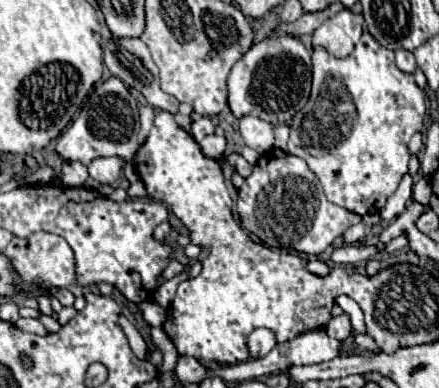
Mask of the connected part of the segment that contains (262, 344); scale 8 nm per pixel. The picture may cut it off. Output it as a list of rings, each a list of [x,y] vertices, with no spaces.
[[[255,328],[249,336],[249,354],[251,358],[263,358],[267,356],[277,344],[277,338],[273,334],[273,330],[269,328]]]

